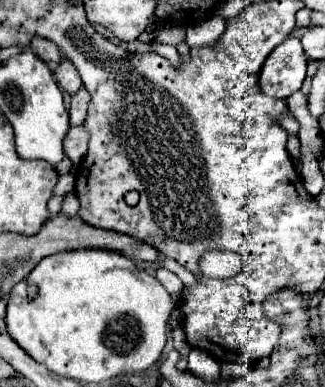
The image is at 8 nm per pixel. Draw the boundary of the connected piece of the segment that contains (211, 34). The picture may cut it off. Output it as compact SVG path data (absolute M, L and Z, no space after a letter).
M212 16L204 22L198 22L194 26L188 28L188 36L186 36L186 44L190 48L198 48L198 46L212 46L218 36L224 32L226 22L220 16Z

